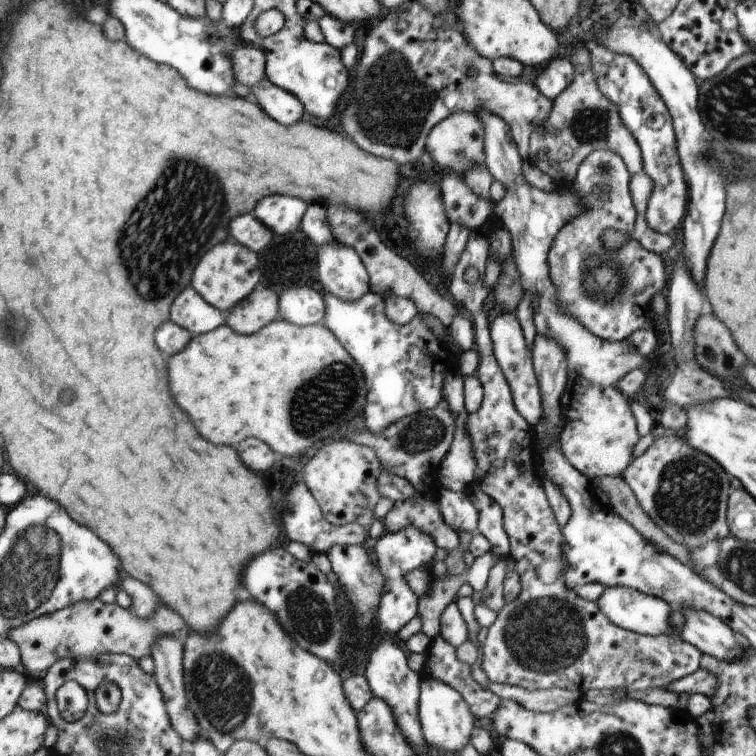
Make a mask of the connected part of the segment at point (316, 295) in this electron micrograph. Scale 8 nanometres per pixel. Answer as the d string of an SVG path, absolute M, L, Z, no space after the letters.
M291 288L279 293L281 318L297 326L321 323L323 318L321 292L315 292L312 288Z

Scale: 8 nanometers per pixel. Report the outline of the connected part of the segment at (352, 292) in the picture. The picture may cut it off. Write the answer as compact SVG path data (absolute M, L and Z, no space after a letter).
M336 241L317 248L318 281L324 292L346 300L357 300L370 290L369 272L351 246Z

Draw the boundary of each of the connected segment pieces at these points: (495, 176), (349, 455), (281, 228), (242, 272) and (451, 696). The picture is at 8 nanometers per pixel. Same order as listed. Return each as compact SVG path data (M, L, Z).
M477 110L476 114L483 124L485 168L492 176L493 181L503 183L503 186L506 187L505 196L501 201L494 203L493 215L506 227L513 239L511 254L518 268L519 278L522 279L523 293L531 294L531 310L533 310L535 332L545 336L545 338L555 338L555 342L561 343L563 350L566 351L568 380L565 390L561 394L561 415L564 424L558 436L561 454L577 472L580 472L589 480L602 476L619 477L633 459L631 452L635 442L637 442L637 432L635 432L633 414L629 410L629 402L627 402L625 396L621 396L621 392L615 386L617 386L617 380L623 374L643 366L645 356L639 354L627 340L605 342L593 332L587 330L582 323L575 322L573 320L574 315L567 314L567 310L563 310L563 304L559 302L558 290L550 280L549 263L546 259L547 250L549 250L555 234L559 232L559 228L566 225L571 218L585 212L587 208L583 206L583 202L579 200L579 196L575 192L569 192L567 189L565 189L565 192L545 192L531 186L523 178L522 158L518 153L517 143L511 138L510 127L507 126L507 123L504 123L502 118L497 118L494 114L483 112L483 110Z
M327 442L305 460L301 472L295 475L310 487L310 493L318 501L327 522L335 526L358 524L369 529L373 522L373 506L379 500L377 480L381 473L379 458L369 446L355 442Z
M267 196L252 213L277 236L295 232L300 226L306 202L289 196Z
M229 237L227 242L219 243L212 248L199 262L194 270L192 286L203 298L207 299L215 308L228 314L231 309L245 301L255 289L261 285L261 270L259 270L259 256L256 252L239 244L235 238Z
M422 677L419 682L418 694L418 718L421 722L421 734L423 740L445 752L458 753L459 749L469 744L469 734L477 723L474 715L471 714L469 705L463 700L458 692L449 683L439 682L438 679Z

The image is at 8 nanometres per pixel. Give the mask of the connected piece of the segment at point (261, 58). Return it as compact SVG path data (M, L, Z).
M246 43L231 53L231 62L238 82L233 86L235 95L256 104L257 98L253 96L251 86L257 86L259 82L268 78L265 52L253 44Z

